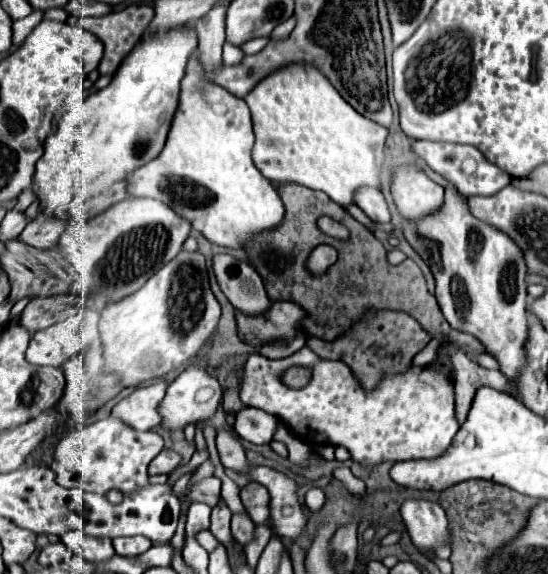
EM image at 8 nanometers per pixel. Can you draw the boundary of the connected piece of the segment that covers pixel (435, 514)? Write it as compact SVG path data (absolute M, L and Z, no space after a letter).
M405 500L401 516L413 544L423 552L433 552L437 558L449 558L447 516L445 510L431 500Z

